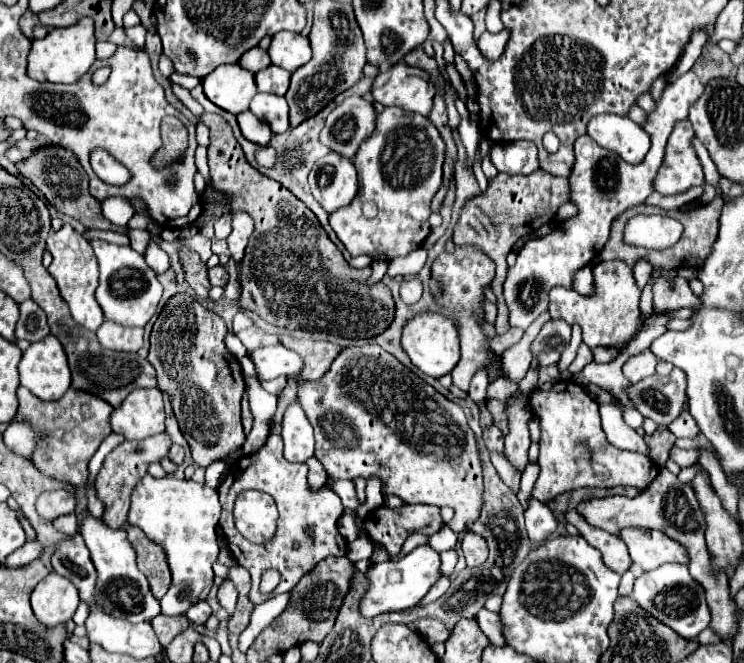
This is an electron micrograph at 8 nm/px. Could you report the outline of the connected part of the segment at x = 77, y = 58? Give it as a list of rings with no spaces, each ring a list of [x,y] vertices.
[[[86,17],[74,27],[64,29],[50,29],[44,39],[34,39],[30,53],[28,53],[28,75],[36,81],[50,81],[50,83],[76,83],[94,63],[94,25]]]

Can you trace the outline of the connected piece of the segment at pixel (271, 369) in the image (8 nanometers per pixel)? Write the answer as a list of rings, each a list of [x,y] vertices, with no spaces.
[[[282,345],[254,349],[252,353],[248,353],[248,357],[252,359],[260,381],[272,381],[280,375],[290,377],[302,369],[302,359],[294,351],[290,351]]]

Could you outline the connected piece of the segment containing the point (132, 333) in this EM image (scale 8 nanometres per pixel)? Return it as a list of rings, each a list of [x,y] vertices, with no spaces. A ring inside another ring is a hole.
[[[104,321],[100,329],[96,331],[102,347],[114,349],[114,351],[138,351],[142,347],[142,335],[144,329],[140,327],[122,327],[114,321]]]

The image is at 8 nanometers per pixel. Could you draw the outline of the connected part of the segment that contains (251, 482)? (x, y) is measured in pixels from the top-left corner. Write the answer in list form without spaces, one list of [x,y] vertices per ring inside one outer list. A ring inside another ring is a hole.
[[[270,435],[268,437],[268,441],[266,441],[266,445],[262,447],[262,449],[258,449],[254,455],[248,455],[248,457],[240,457],[238,461],[234,461],[234,465],[228,469],[228,473],[226,473],[226,477],[222,479],[222,483],[220,483],[220,487],[218,487],[218,493],[220,493],[220,503],[222,503],[222,515],[220,515],[220,527],[222,527],[222,533],[224,533],[224,537],[226,537],[226,543],[228,543],[228,549],[232,551],[232,555],[236,555],[236,561],[238,561],[238,565],[242,565],[242,567],[246,567],[248,571],[250,571],[250,575],[252,575],[252,591],[250,591],[250,601],[252,603],[264,603],[272,593],[286,593],[286,591],[290,591],[310,569],[314,569],[316,567],[316,563],[320,563],[322,559],[326,559],[328,555],[336,555],[336,557],[340,557],[340,555],[346,555],[346,541],[338,535],[338,529],[336,529],[336,521],[340,519],[340,515],[342,515],[342,511],[344,511],[344,507],[342,507],[342,503],[340,503],[340,497],[334,493],[334,491],[330,491],[328,487],[322,487],[318,493],[314,493],[314,519],[298,519],[300,515],[306,515],[308,511],[310,511],[310,505],[312,505],[312,491],[308,489],[308,481],[306,481],[306,473],[308,473],[308,465],[304,465],[304,463],[290,463],[290,461],[286,461],[284,459],[284,455],[282,455],[282,437],[280,435]],[[242,463],[248,463],[246,465],[246,469],[242,469],[242,471],[234,471],[234,465],[238,467],[238,465],[242,465]],[[246,489],[256,489],[256,491],[264,491],[264,493],[268,493],[268,495],[272,495],[272,499],[276,501],[276,505],[278,505],[278,529],[276,529],[276,535],[272,537],[272,541],[268,541],[268,543],[260,543],[260,545],[256,545],[256,543],[248,543],[238,531],[234,531],[234,525],[232,525],[232,501],[234,501],[234,495],[238,495],[240,491],[246,491]],[[266,569],[276,569],[278,573],[280,573],[280,585],[272,591],[272,593],[268,593],[268,595],[264,595],[264,593],[260,593],[260,575],[266,571]]]

